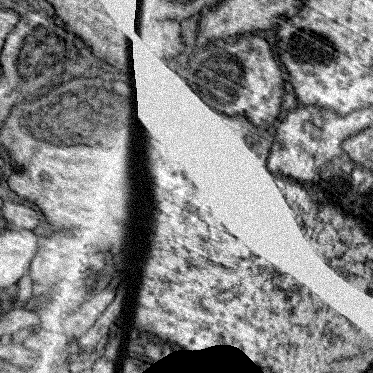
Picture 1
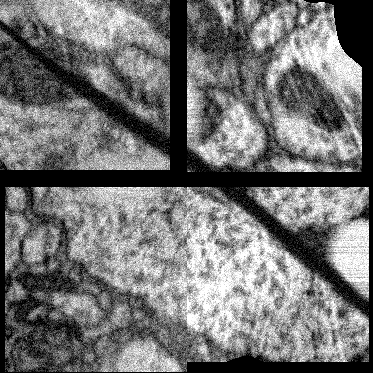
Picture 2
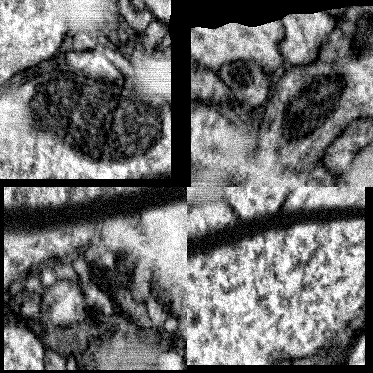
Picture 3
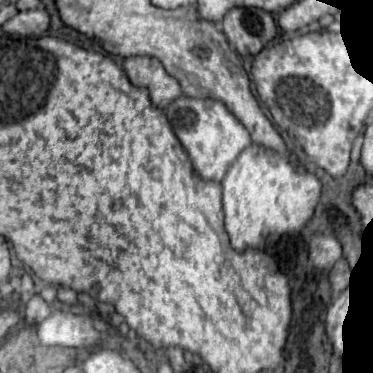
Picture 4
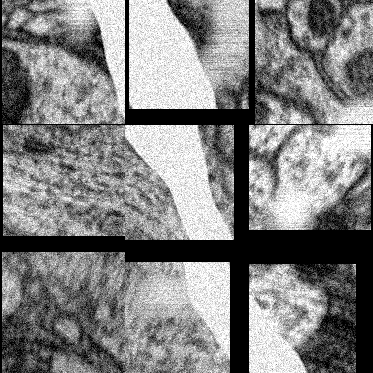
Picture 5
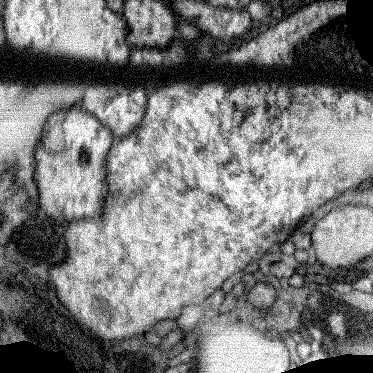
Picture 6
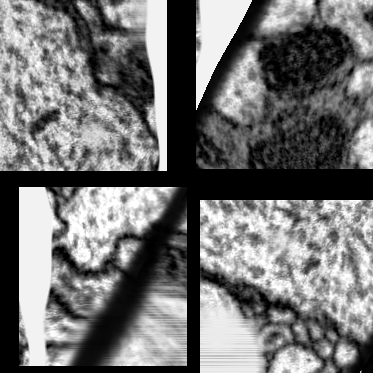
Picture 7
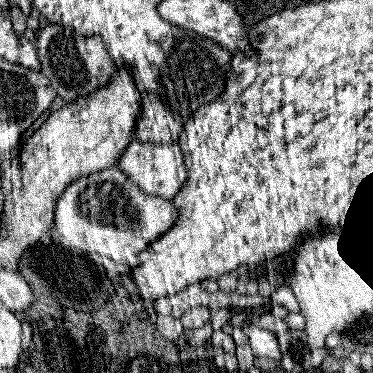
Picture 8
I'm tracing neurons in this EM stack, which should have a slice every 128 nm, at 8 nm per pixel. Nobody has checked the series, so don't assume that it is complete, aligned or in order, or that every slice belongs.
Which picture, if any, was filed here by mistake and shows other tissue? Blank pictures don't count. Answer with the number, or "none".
none

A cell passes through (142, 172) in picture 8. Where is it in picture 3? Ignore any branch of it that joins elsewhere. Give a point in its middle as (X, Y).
(257, 187)

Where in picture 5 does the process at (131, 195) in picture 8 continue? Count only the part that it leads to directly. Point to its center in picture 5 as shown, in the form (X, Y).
(320, 171)

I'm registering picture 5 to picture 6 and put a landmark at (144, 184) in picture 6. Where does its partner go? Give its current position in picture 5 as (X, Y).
(169, 216)

